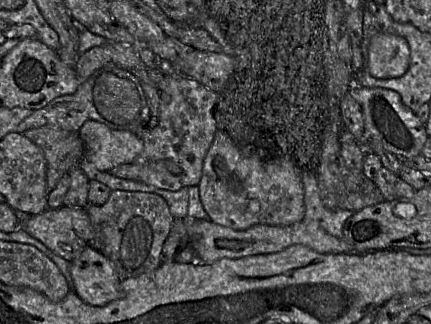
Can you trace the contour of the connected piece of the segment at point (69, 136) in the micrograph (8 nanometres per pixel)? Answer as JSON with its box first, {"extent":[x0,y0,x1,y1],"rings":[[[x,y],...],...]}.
{"extent":[23,125,85,192],"rings":[[[45,125],[26,130],[23,135],[39,146],[47,164],[46,185],[50,192],[60,180],[85,159],[84,144],[79,131],[68,131],[58,126]]]}

